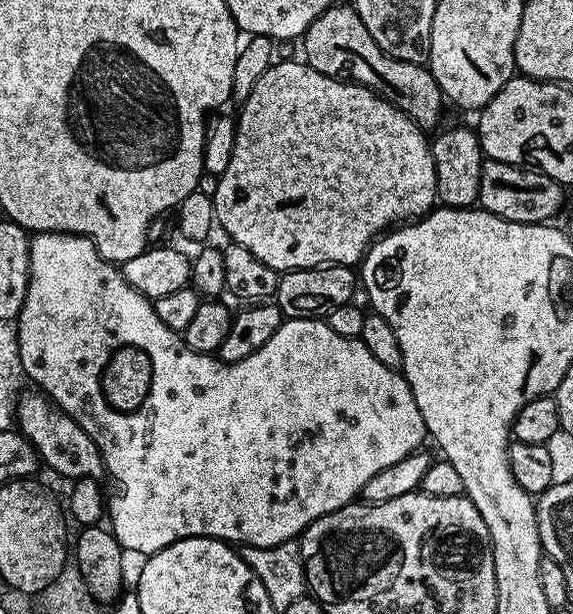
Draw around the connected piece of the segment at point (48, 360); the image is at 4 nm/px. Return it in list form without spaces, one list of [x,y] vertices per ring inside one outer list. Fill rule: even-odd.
[[[40,232],[31,239],[30,281],[16,323],[25,379],[29,383],[31,380],[34,383],[31,385],[49,396],[57,407],[87,432],[92,442],[96,442],[102,452],[105,475],[118,483],[118,489],[108,496],[108,527],[127,553],[139,552],[142,558],[193,536],[211,536],[214,540],[225,540],[231,546],[247,548],[280,546],[301,537],[306,527],[324,518],[324,514],[332,514],[346,504],[355,503],[356,498],[361,497],[364,486],[368,486],[380,470],[396,466],[400,458],[408,458],[408,454],[419,451],[425,445],[422,443],[428,440],[424,418],[420,418],[420,406],[416,406],[416,398],[412,398],[405,376],[401,371],[384,366],[384,362],[376,359],[361,339],[349,340],[336,334],[325,319],[283,319],[280,330],[276,330],[276,334],[272,334],[272,338],[268,338],[256,354],[248,354],[248,358],[235,364],[225,364],[213,355],[194,352],[179,333],[168,330],[168,326],[160,322],[160,314],[156,314],[152,301],[140,294],[140,290],[132,290],[132,286],[128,286],[121,267],[105,260],[88,236]]]

